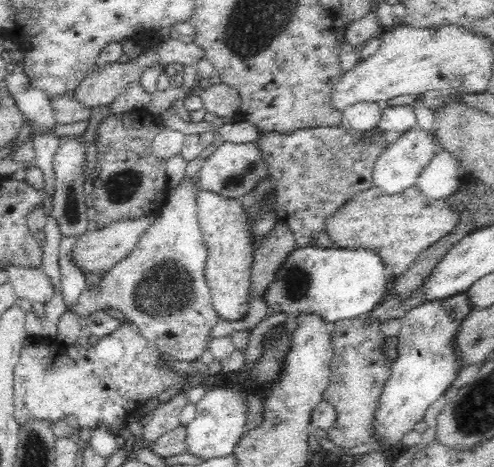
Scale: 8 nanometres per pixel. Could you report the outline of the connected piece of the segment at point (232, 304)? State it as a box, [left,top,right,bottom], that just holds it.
[196,190,254,321]

